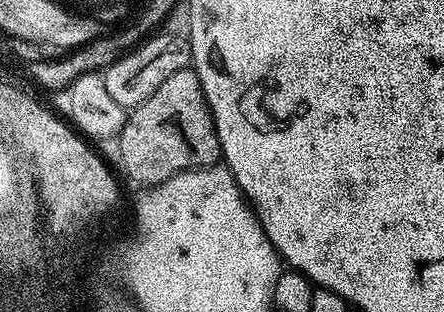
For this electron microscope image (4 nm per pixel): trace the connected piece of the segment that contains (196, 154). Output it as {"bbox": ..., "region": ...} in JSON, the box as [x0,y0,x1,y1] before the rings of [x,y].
{"bbox":[115,68,222,183],"region":[[[193,68],[180,69],[171,75],[171,79],[163,79],[159,87],[155,87],[155,95],[151,95],[141,105],[136,105],[126,116],[125,125],[121,128],[115,144],[121,152],[121,165],[137,181],[156,183],[165,181],[182,173],[184,169],[204,169],[207,165],[216,165],[222,160],[221,144],[215,131],[213,113],[199,83],[199,75]]]}

